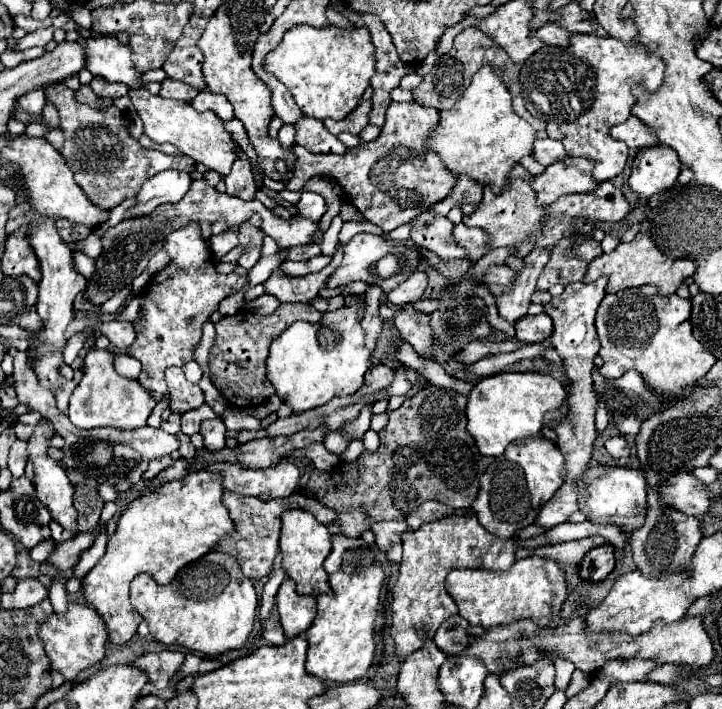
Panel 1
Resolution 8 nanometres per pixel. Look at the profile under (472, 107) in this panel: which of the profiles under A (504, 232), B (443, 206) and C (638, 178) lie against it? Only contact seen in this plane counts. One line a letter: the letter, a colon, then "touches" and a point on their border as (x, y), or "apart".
A: touches (491, 190)
B: touches (471, 179)
C: apart

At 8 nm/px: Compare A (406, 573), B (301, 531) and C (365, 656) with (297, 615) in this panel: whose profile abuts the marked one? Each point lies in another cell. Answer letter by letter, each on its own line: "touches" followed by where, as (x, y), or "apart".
A: apart
B: touches (295, 588)
C: touches (314, 617)

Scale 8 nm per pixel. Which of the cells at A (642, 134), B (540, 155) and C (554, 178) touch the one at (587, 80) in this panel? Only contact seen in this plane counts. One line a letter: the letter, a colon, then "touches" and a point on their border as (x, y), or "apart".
A: touches (618, 139)
B: touches (560, 142)
C: touches (590, 169)

